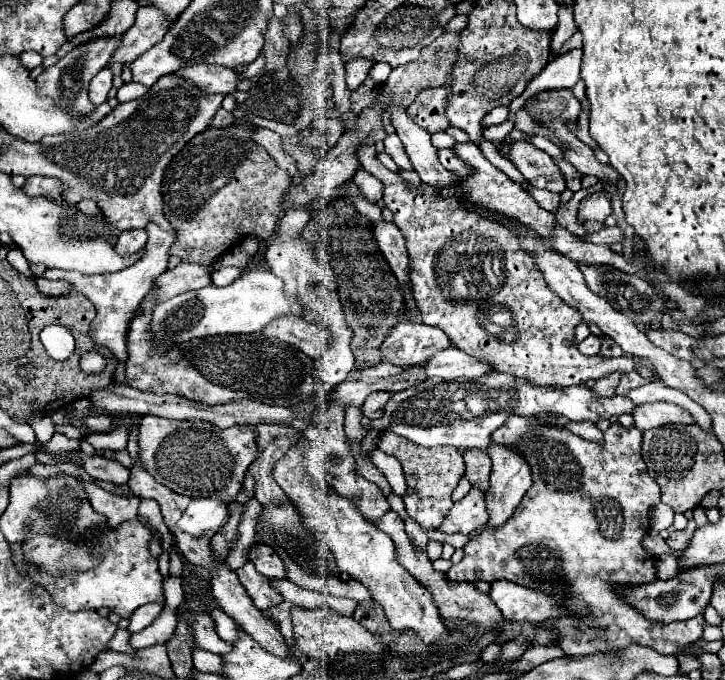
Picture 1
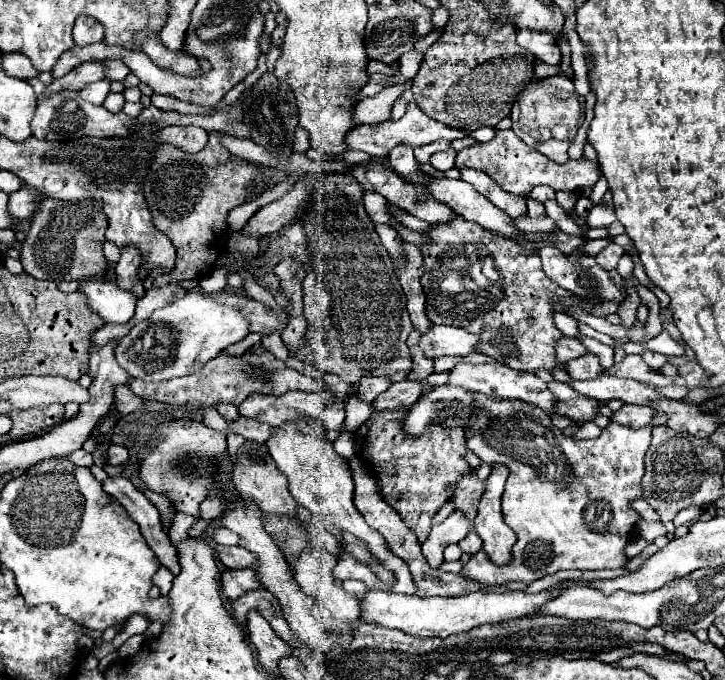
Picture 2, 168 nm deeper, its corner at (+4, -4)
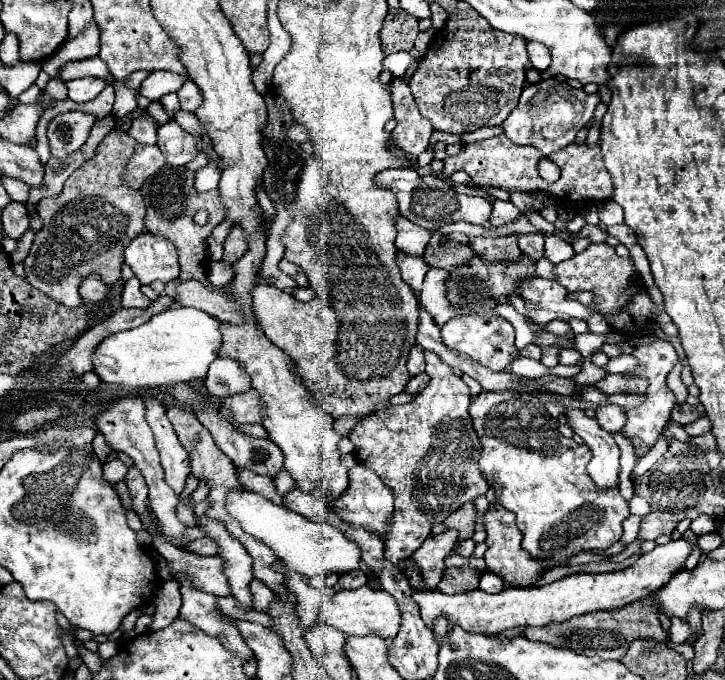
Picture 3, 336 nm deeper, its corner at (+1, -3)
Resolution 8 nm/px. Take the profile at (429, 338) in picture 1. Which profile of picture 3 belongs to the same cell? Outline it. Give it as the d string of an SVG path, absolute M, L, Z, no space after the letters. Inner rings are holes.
M464 314L448 320L442 326L442 340L448 348L462 352L476 360L478 364L490 368L492 372L504 372L508 364L518 356L518 348L514 344L514 328L508 320L496 314Z

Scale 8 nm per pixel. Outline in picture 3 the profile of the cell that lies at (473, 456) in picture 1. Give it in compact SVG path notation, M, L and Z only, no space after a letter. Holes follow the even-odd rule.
M464 504L454 514L450 514L450 518L446 518L444 524L446 524L446 528L452 528L452 530L458 532L458 542L472 538L474 524L476 524L476 508L474 508L474 504Z

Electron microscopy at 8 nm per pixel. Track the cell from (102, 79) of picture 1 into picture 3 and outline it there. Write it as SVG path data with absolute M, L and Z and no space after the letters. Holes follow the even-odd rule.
M86 76L86 78L70 80L70 82L66 82L66 86L68 86L68 98L70 100L74 100L74 102L90 102L102 92L106 82L100 80L100 78Z

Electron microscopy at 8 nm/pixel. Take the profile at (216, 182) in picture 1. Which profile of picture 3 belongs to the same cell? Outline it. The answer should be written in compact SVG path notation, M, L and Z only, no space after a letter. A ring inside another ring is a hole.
M166 164L160 168L160 172L152 174L144 186L142 186L142 196L146 200L146 218L144 218L144 232L148 234L158 234L170 240L176 250L178 250L178 262L180 262L180 280L198 280L206 288L214 288L208 280L208 254L204 248L204 238L212 232L216 224L224 220L224 206L218 200L218 192L206 192L200 194L192 190L194 184L194 172L188 170L186 166L170 166ZM204 208L208 212L208 222L204 226L198 226L194 222L194 214Z

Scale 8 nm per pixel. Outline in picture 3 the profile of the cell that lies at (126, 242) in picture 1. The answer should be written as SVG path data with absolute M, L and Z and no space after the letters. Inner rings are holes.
M130 278L124 284L122 308L148 308L148 304L152 304L152 302L140 292L140 282L136 278Z

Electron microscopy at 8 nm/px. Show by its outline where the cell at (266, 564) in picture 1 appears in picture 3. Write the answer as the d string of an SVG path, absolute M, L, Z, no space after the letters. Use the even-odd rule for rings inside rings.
M200 538L200 540L194 540L194 542L188 542L186 548L194 554L202 554L202 556L212 556L216 554L216 544L214 540L210 538Z

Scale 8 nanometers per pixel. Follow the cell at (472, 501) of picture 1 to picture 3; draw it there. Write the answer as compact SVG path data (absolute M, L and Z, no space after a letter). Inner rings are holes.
M442 532L438 536L430 536L418 552L414 552L410 556L410 560L416 564L416 568L420 570L420 576L424 580L424 588L426 590L434 590L436 584L442 578L444 572L444 558L452 552L452 548L456 546L456 536L452 536L452 532Z

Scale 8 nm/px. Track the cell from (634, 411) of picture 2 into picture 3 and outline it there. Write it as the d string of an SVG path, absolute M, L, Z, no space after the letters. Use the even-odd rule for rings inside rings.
M598 406L594 418L606 432L620 432L624 426L624 412L618 406Z

